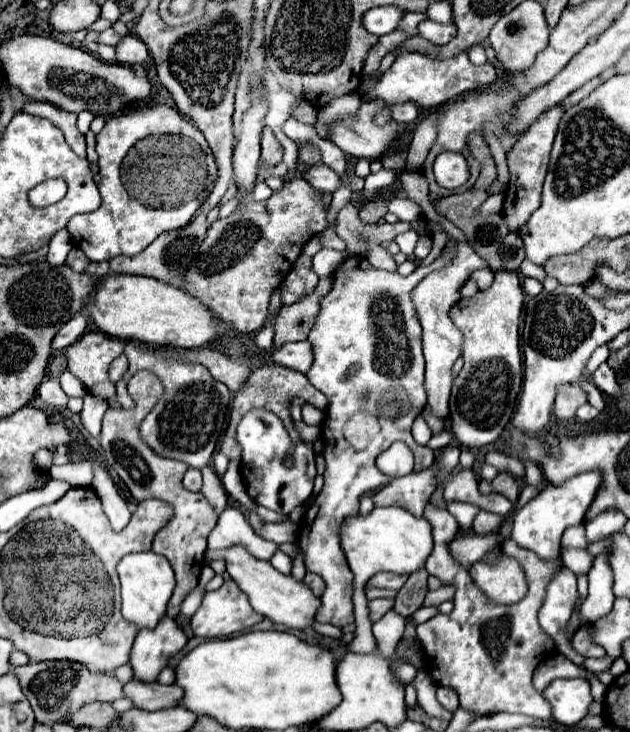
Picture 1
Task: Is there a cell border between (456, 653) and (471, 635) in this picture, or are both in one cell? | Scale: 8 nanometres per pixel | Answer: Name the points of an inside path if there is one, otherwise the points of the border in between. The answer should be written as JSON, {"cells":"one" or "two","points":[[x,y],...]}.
{"cells":"one","points":[[463,645]]}

